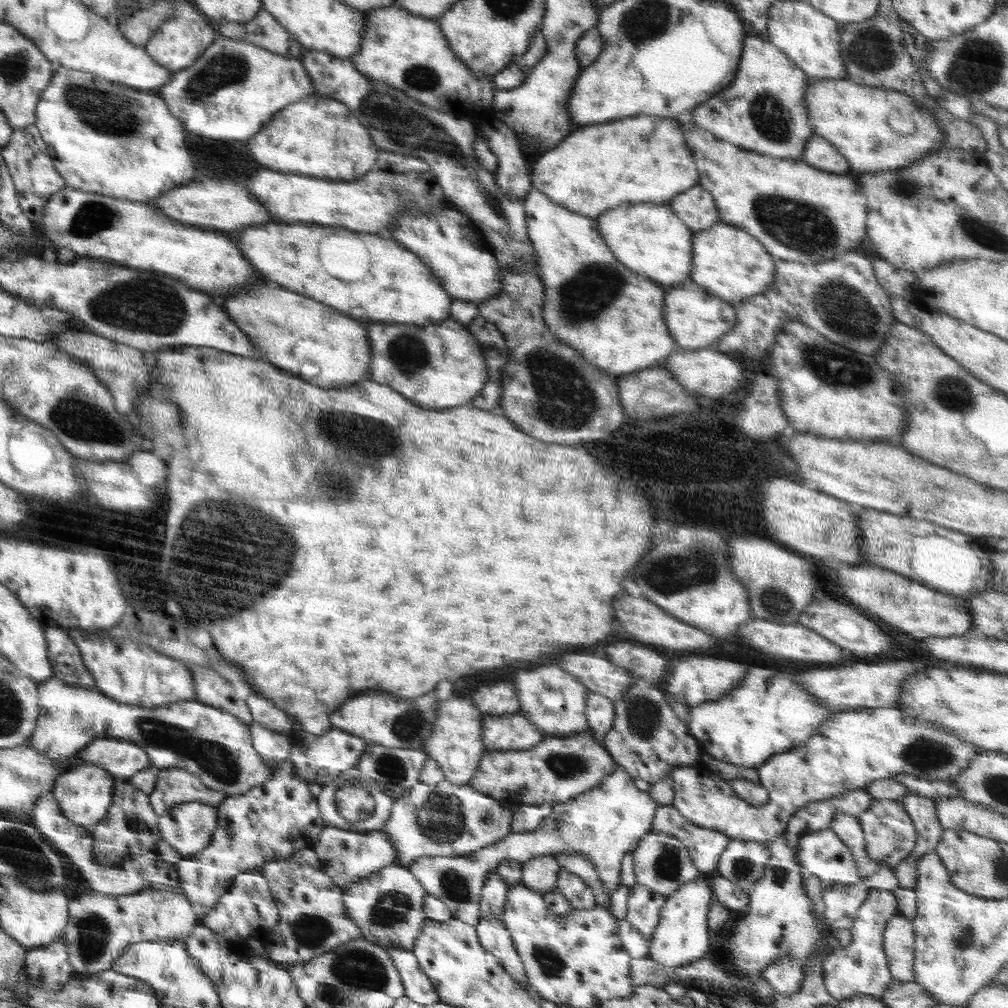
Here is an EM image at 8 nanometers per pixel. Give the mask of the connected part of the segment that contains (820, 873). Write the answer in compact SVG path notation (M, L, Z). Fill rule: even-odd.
M832 830L805 835L799 841L799 854L795 860L820 879L824 890L860 883L856 860Z

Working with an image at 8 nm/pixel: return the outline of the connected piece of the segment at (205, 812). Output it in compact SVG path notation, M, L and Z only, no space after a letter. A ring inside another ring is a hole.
M188 802L158 818L161 840L183 857L195 855L210 845L218 822L217 808Z

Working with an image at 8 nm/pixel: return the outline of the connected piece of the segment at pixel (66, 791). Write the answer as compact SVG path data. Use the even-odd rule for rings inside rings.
M96 763L74 764L60 774L52 792L66 819L92 829L107 817L108 808L114 799L116 783L117 780L112 777L112 773Z

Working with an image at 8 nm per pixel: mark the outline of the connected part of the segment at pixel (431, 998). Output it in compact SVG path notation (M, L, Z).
M398 946L386 947L392 958L405 990L405 996L421 1005L434 1004L439 1001L438 993L411 950Z

